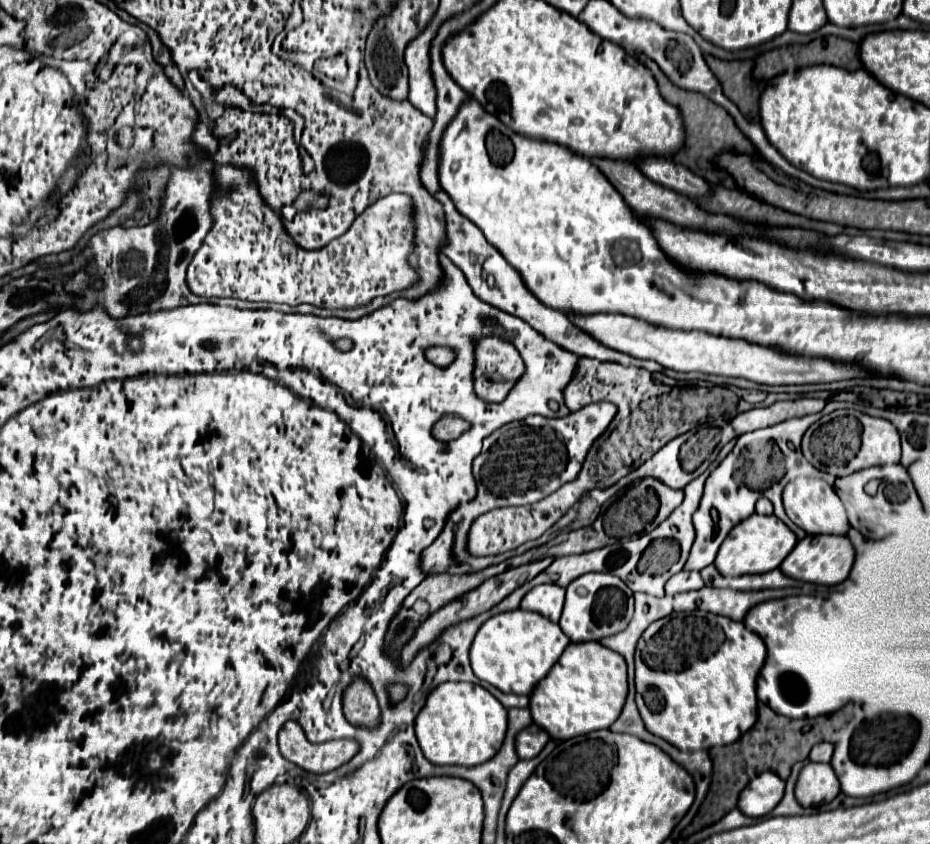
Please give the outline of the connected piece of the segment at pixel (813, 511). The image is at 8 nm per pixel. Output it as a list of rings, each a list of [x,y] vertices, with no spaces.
[[[798,477],[790,481],[784,489],[784,509],[786,515],[808,535],[846,535],[846,531],[850,529],[842,501],[838,499],[834,487],[822,479]]]

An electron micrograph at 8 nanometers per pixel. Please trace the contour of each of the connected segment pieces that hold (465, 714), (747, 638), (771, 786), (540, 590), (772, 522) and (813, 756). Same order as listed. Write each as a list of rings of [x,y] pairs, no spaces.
[[[442,683],[426,699],[426,705],[416,717],[416,737],[424,757],[434,765],[460,765],[476,767],[490,761],[502,747],[508,729],[508,715],[502,703],[484,687],[474,683]]]
[[[716,617],[714,625],[720,627],[724,633],[724,637],[718,639],[716,653],[706,659],[698,659],[694,665],[680,673],[654,671],[642,661],[640,653],[636,655],[636,703],[646,723],[646,729],[658,737],[664,737],[680,751],[698,751],[716,745],[730,745],[756,723],[756,677],[764,667],[764,641],[760,641],[760,637],[756,637],[756,633],[752,633],[744,623],[736,623],[728,617]]]
[[[764,771],[754,777],[740,793],[738,809],[748,817],[764,817],[780,803],[784,797],[784,787],[784,779],[772,771]]]
[[[554,583],[538,585],[522,599],[520,607],[524,611],[540,613],[540,615],[548,617],[550,621],[558,623],[558,619],[562,615],[562,607],[564,607],[564,593],[566,591]]]
[[[750,515],[748,519],[740,521],[724,539],[718,557],[714,561],[716,569],[724,577],[748,575],[748,573],[766,573],[776,567],[788,557],[788,553],[796,545],[796,535],[776,517],[776,515]]]
[[[818,743],[812,747],[810,751],[810,761],[820,761],[820,763],[830,763],[834,753],[834,745],[832,743]]]

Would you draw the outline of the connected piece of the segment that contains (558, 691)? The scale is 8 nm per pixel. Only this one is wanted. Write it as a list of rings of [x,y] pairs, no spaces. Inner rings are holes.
[[[570,643],[558,665],[536,685],[530,697],[530,711],[536,725],[548,731],[552,739],[568,739],[580,733],[608,729],[628,695],[628,669],[624,657],[600,643]]]

